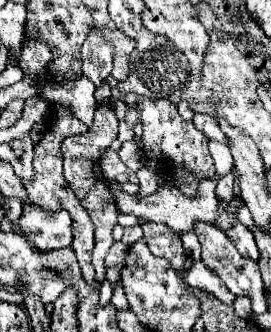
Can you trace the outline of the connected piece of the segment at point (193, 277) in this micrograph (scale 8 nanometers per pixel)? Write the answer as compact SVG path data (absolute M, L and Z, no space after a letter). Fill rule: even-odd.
M195 259L193 267L191 267L191 269L187 271L187 275L185 275L185 281L187 281L191 287L197 287L197 289L203 289L203 291L213 293L213 295L215 295L219 301L223 301L223 303L233 303L233 301L235 301L235 295L229 293L229 289L225 289L221 277L219 277L215 271L207 269L201 259Z

